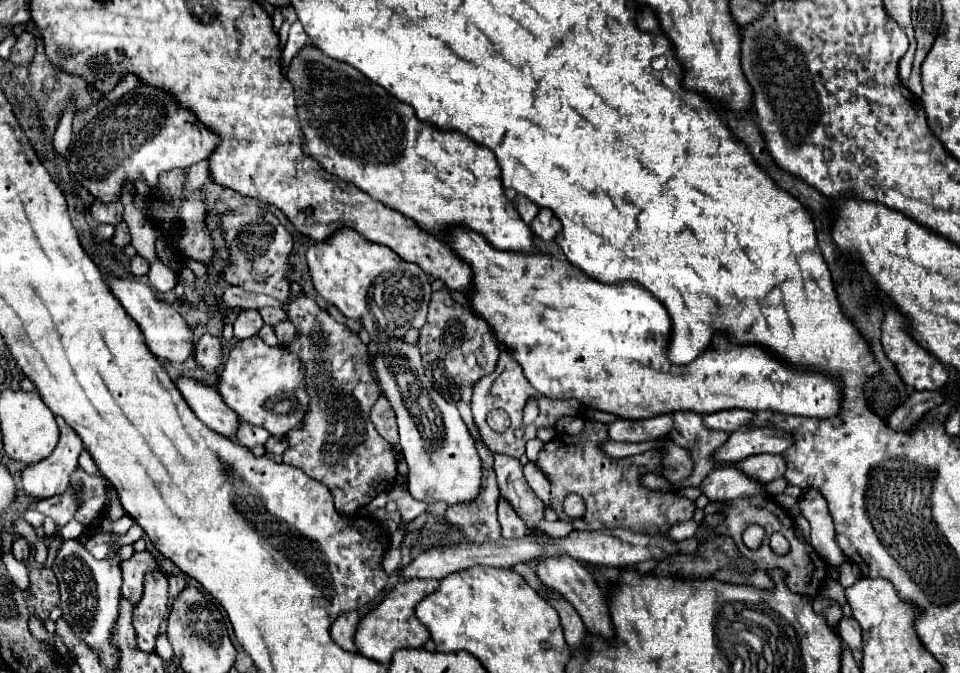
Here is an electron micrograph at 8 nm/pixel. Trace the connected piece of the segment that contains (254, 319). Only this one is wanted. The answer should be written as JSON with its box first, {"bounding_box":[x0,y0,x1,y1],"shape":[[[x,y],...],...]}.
{"bounding_box":[233,310,263,340],"shape":[[[243,310],[243,312],[239,312],[239,316],[233,322],[233,336],[237,340],[251,338],[251,336],[259,334],[261,326],[263,326],[263,320],[261,320],[259,312],[255,312],[255,310]]]}

